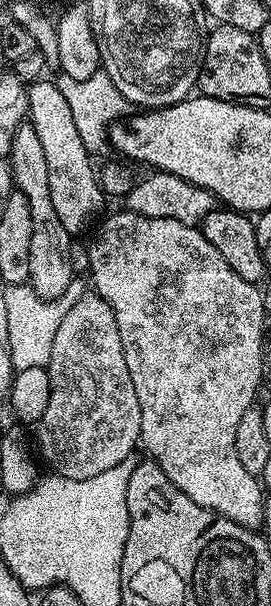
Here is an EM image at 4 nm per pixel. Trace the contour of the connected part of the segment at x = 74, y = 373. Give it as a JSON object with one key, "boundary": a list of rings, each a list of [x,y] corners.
{"boundary":[[[86,293],[62,318],[46,369],[49,373],[49,409],[45,409],[37,424],[37,451],[42,458],[43,455],[47,458],[51,466],[48,468],[54,474],[77,479],[94,477],[133,454],[134,447],[140,442],[141,405],[137,401],[137,389],[133,389],[133,377],[129,377],[129,365],[125,365],[117,317],[113,317],[113,309],[109,309],[102,297]]]}

